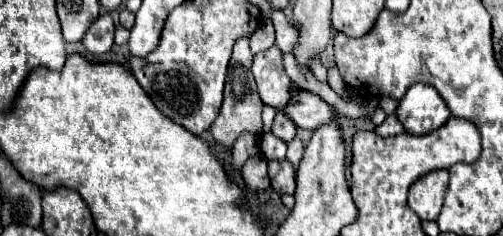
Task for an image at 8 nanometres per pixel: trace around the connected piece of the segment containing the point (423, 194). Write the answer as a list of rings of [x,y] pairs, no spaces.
[[[436,170],[422,176],[408,192],[408,206],[420,220],[436,220],[440,216],[444,194],[448,190],[448,170]]]

